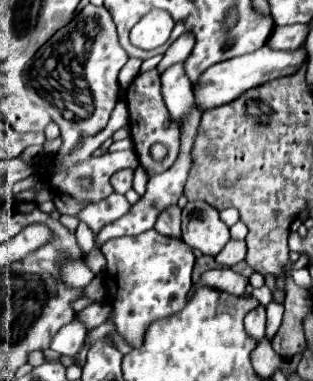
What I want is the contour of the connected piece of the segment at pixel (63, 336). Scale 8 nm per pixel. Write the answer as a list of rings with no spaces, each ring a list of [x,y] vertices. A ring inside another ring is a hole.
[[[72,320],[70,324],[66,324],[66,328],[62,328],[54,336],[50,348],[56,350],[56,352],[60,352],[60,354],[66,354],[66,356],[72,356],[74,358],[76,352],[80,350],[80,346],[82,346],[84,338],[86,338],[86,332],[88,330],[86,330],[86,324],[84,322]]]

